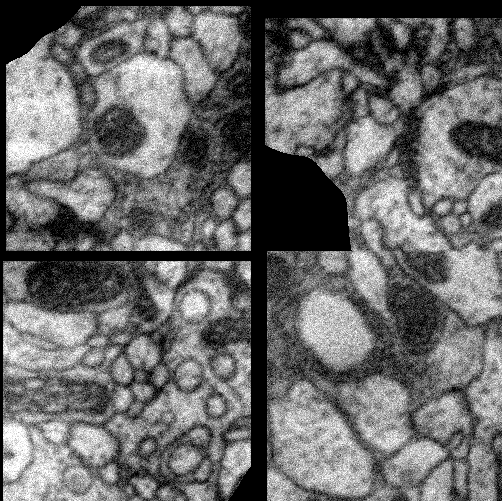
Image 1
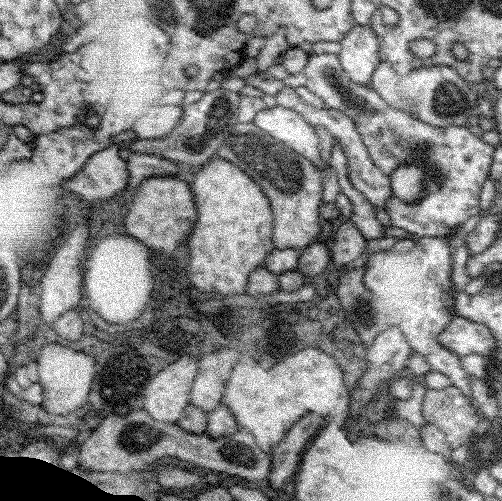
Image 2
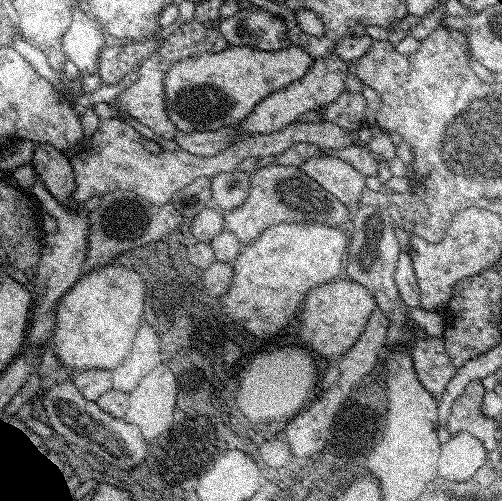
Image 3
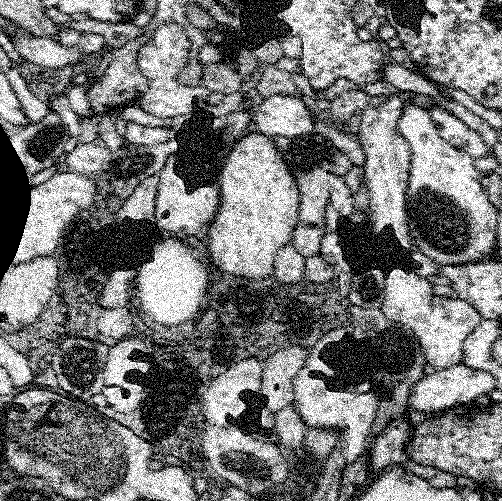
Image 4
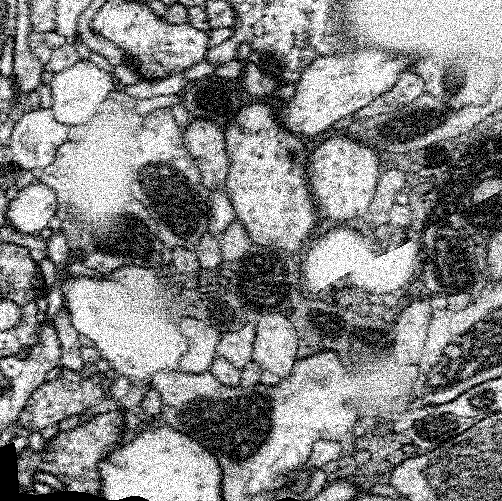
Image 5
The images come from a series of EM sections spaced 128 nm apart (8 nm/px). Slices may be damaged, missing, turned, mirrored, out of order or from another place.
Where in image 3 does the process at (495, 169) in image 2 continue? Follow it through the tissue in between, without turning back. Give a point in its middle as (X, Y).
(170, 14)

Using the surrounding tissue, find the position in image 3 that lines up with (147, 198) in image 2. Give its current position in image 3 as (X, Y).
(346, 326)

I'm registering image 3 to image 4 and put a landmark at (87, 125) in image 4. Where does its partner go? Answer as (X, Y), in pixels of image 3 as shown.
(461, 346)

